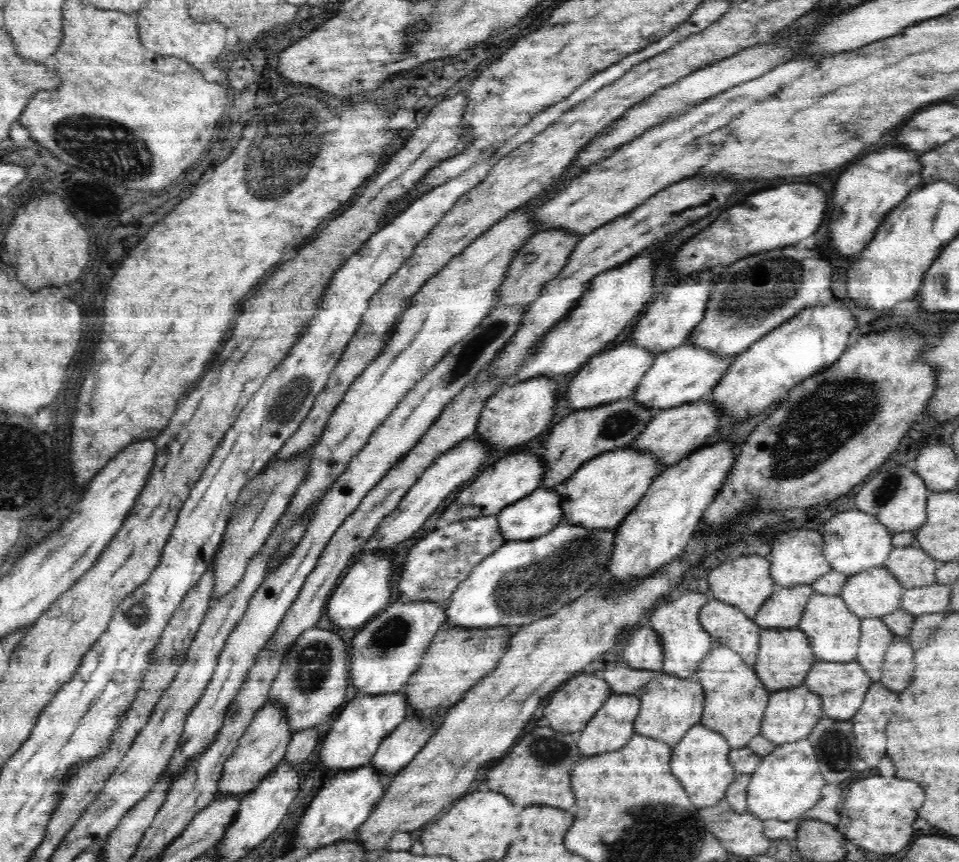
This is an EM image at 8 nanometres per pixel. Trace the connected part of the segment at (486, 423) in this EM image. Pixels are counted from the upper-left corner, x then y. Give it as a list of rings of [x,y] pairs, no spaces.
[[[548,377],[527,378],[514,386],[502,386],[488,398],[476,426],[476,439],[484,441],[490,449],[496,446],[516,446],[542,434],[556,414],[558,382]]]

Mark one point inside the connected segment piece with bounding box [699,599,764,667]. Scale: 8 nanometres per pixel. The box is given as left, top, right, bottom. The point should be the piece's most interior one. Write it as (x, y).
(729, 626)

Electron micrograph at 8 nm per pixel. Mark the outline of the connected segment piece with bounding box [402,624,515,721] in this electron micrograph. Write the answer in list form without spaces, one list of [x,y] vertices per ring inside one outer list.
[[[444,624],[425,650],[420,668],[402,690],[408,701],[407,711],[422,720],[439,720],[468,690],[496,668],[514,631],[509,627],[465,629]]]

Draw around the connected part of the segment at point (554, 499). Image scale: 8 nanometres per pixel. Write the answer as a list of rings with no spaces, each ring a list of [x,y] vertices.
[[[541,486],[499,512],[499,534],[506,541],[527,541],[548,534],[562,521],[561,501],[558,491]]]

